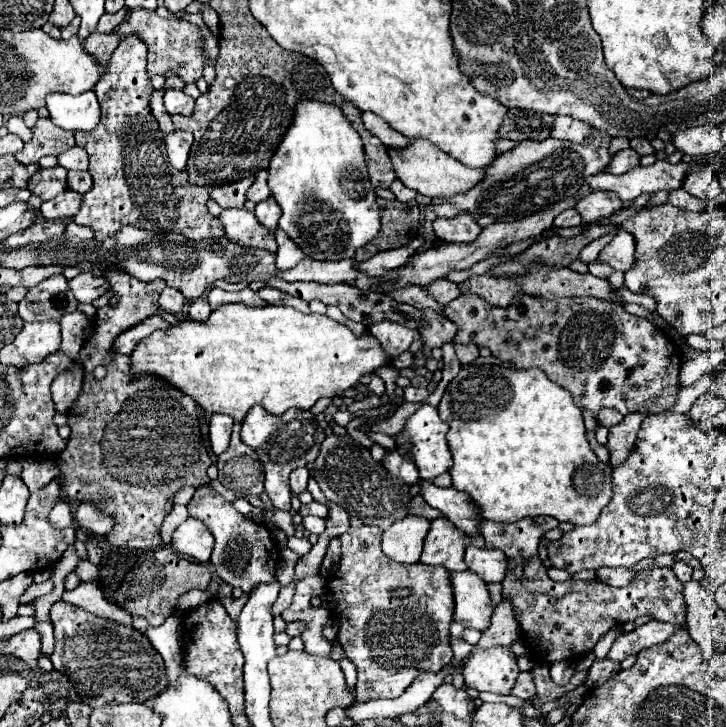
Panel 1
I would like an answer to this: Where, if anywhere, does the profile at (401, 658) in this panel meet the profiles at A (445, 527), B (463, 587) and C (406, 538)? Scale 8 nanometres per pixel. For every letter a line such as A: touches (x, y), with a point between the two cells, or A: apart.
A: touches (435, 565)
B: touches (453, 596)
C: touches (391, 557)

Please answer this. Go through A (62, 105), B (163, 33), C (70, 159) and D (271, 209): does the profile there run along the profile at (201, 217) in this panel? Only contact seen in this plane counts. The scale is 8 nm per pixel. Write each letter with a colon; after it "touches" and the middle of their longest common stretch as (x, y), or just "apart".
A: touches (99, 118)
B: touches (146, 48)
C: touches (86, 152)
D: apart

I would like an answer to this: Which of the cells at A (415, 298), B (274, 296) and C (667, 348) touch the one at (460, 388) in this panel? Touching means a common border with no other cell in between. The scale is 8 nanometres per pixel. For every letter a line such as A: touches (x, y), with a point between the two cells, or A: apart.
A: apart
B: apart
C: touches (554, 382)

